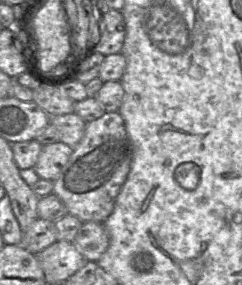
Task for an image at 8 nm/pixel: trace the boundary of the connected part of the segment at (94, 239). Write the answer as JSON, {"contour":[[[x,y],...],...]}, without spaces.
{"contour":[[[88,221],[83,223],[73,243],[87,261],[97,262],[109,246],[109,235],[103,223]]]}

